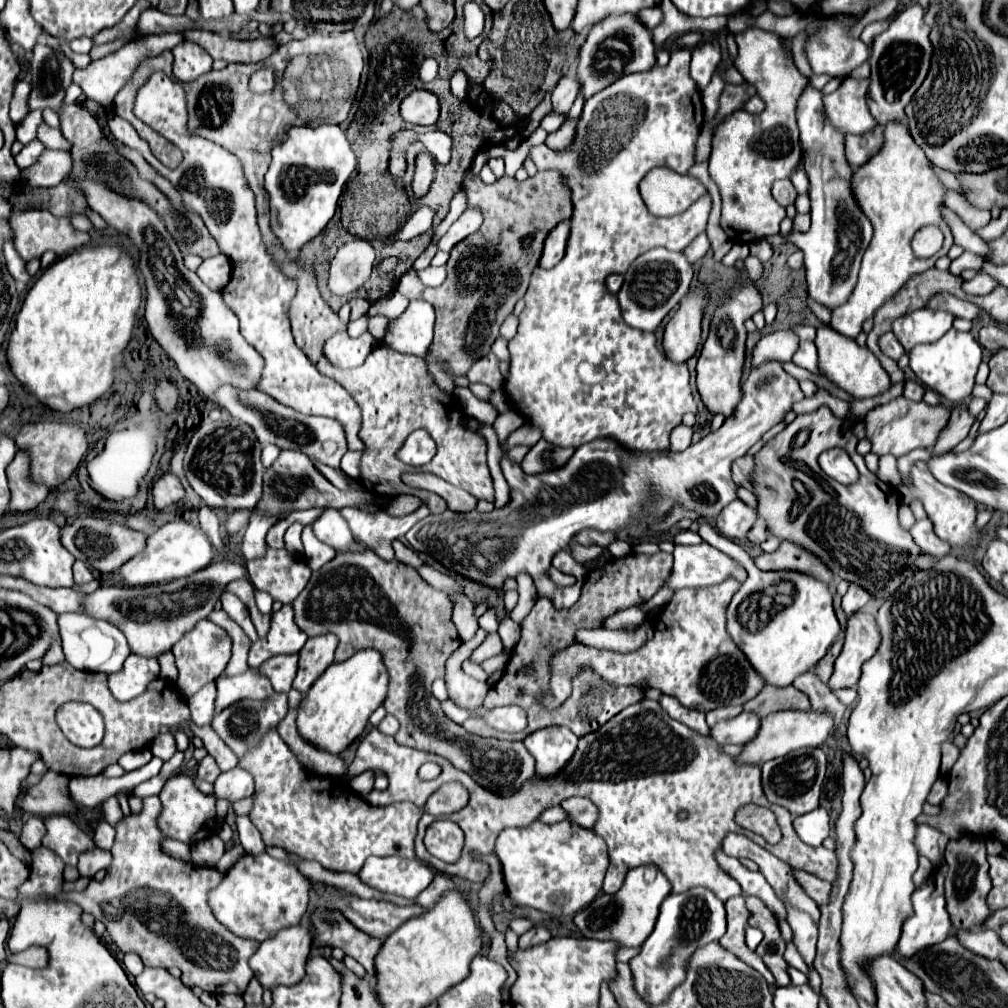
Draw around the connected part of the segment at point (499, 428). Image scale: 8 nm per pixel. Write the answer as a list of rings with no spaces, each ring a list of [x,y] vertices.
[[[504,413],[504,415],[498,415],[498,419],[494,423],[494,431],[498,433],[498,439],[504,441],[522,423],[524,423],[524,419],[520,419],[518,413]]]

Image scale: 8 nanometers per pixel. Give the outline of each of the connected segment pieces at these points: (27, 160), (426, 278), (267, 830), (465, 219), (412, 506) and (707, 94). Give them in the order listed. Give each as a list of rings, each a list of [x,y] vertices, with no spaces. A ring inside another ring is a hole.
[[[32,141],[32,143],[24,145],[24,149],[16,155],[16,165],[20,167],[20,170],[24,170],[30,167],[30,165],[34,165],[43,151],[44,143],[42,143],[42,141]]]
[[[426,267],[426,269],[416,271],[416,273],[418,273],[418,279],[428,287],[438,287],[446,279],[446,269],[444,267]]]
[[[276,727],[264,733],[260,743],[252,747],[252,751],[246,751],[238,765],[254,775],[256,793],[254,793],[254,805],[250,811],[250,821],[256,825],[266,845],[282,847],[290,853],[296,853],[302,859],[314,859],[330,871],[348,871],[348,873],[358,873],[370,855],[376,855],[376,857],[398,855],[408,859],[414,857],[416,823],[422,815],[418,807],[414,807],[412,803],[372,807],[362,797],[358,797],[344,779],[340,777],[332,779],[328,775],[308,773],[306,767],[290,751],[290,747],[282,741]]]
[[[468,207],[454,223],[452,227],[446,231],[446,235],[442,235],[436,243],[438,251],[450,251],[456,243],[460,243],[468,233],[474,233],[478,227],[482,225],[482,211],[476,211],[476,207]]]
[[[398,495],[388,505],[388,513],[390,515],[410,515],[410,513],[418,511],[418,507],[422,507],[422,505],[424,503],[418,497],[414,497],[414,495]]]
[[[714,73],[710,85],[708,85],[708,87],[704,89],[704,93],[702,93],[702,103],[704,103],[704,109],[706,109],[706,117],[708,117],[708,119],[714,117],[714,113],[716,113],[716,109],[718,109],[718,97],[720,97],[724,85],[726,85],[726,83],[720,79],[720,75]]]

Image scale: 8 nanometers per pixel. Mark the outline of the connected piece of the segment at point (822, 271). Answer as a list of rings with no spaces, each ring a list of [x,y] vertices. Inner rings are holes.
[[[808,85],[798,101],[796,117],[800,127],[800,143],[804,149],[804,169],[810,179],[812,227],[804,235],[790,235],[788,241],[792,241],[804,253],[810,297],[832,309],[844,303],[856,285],[862,255],[872,239],[872,225],[852,193],[854,169],[846,159],[844,133],[836,131],[832,123],[828,123],[822,91]]]

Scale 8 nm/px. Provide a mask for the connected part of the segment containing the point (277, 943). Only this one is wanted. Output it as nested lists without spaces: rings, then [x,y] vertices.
[[[292,925],[280,929],[272,939],[264,941],[260,949],[252,955],[250,967],[256,975],[256,979],[262,983],[262,987],[272,989],[274,985],[294,985],[304,977],[304,965],[312,947],[312,929],[308,925]]]

